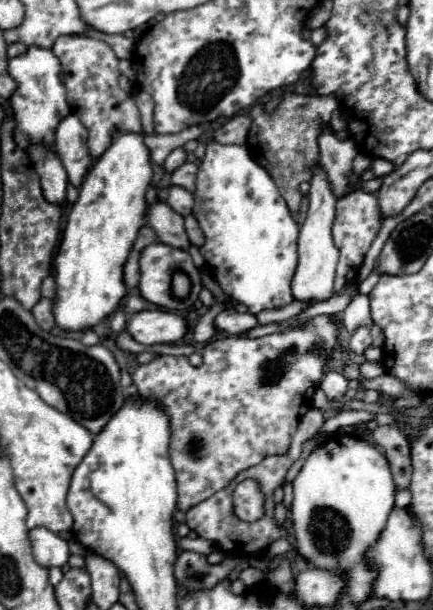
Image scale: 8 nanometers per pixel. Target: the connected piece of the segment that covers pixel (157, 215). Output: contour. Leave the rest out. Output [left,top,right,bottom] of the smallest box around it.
[147,203,191,251]

